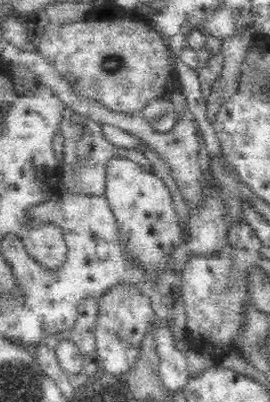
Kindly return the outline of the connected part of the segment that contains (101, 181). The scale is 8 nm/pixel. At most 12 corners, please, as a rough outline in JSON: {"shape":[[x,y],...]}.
{"shape":[[66,108],[65,190],[105,194],[106,164],[150,168],[137,149],[110,144],[100,126]]}

